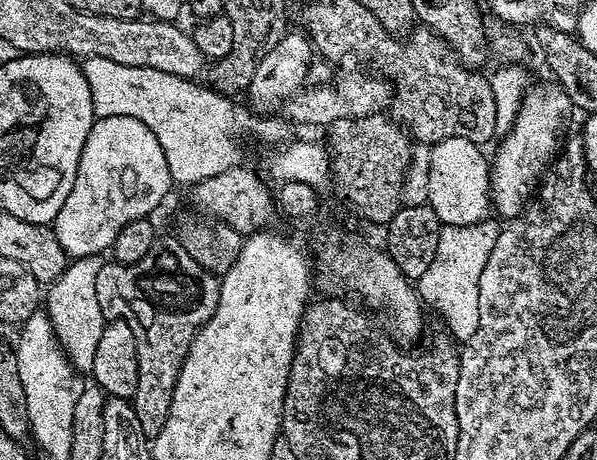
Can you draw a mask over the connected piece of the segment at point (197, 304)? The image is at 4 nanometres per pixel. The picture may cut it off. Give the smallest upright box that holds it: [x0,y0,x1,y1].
[95,236,221,439]

